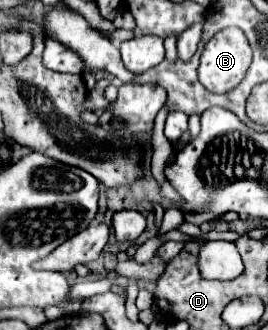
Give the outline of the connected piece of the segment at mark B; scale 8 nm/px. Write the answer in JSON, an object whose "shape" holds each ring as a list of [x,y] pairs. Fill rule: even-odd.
{"shape":[[[235,27],[219,31],[203,49],[199,81],[213,93],[235,89],[251,65],[251,47]]]}

